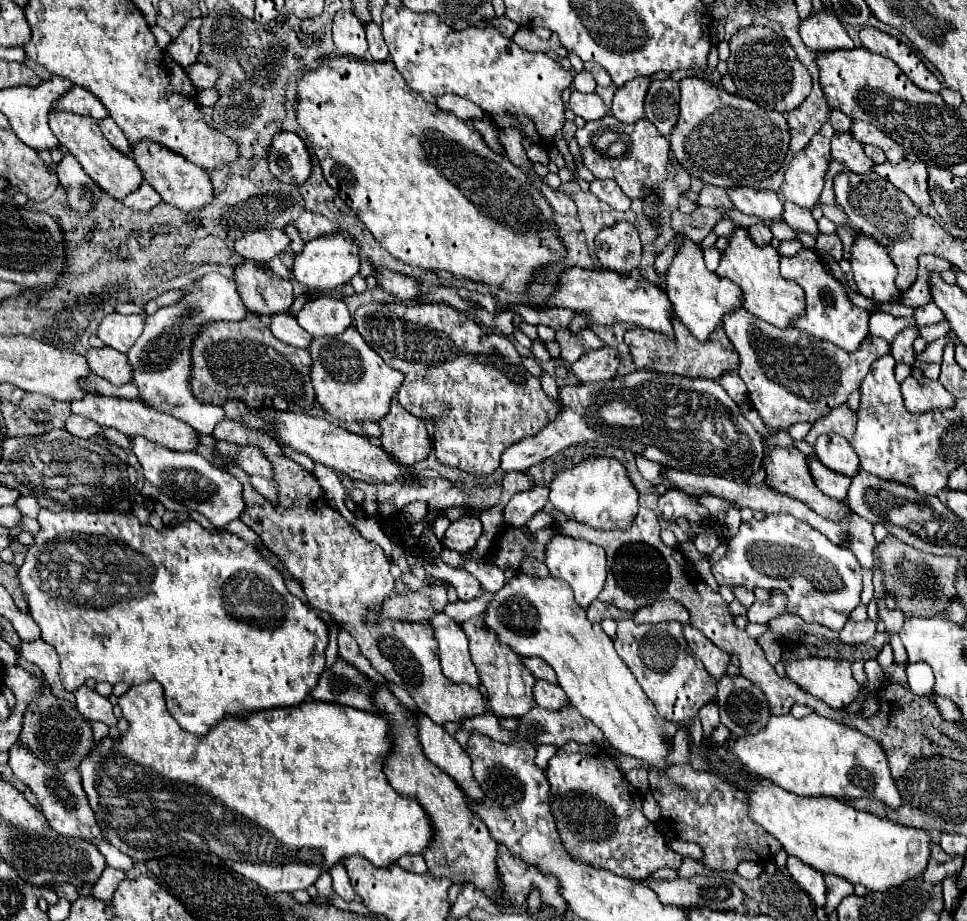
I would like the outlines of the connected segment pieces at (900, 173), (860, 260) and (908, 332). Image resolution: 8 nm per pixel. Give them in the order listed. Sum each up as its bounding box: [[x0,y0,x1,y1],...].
[[872,160,932,210],[852,234,900,304],[890,328,918,366]]

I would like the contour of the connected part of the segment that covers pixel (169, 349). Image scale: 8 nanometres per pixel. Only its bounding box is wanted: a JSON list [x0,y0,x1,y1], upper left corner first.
[128,274,246,434]

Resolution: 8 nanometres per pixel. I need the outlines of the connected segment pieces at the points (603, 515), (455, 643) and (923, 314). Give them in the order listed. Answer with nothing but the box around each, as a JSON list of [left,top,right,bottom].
[[550,456,638,530],[430,612,482,688],[916,302,944,326]]

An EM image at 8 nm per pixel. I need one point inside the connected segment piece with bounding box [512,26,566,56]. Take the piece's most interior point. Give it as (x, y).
(525, 38)

